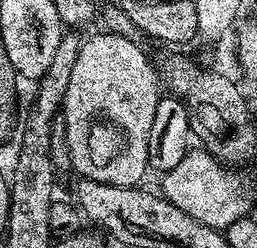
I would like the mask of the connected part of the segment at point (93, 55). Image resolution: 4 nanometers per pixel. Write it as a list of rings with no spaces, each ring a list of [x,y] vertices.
[[[100,32],[81,43],[74,70],[71,71],[70,86],[66,89],[62,113],[66,118],[72,167],[76,172],[80,171],[79,175],[83,179],[123,188],[141,183],[144,172],[149,171],[150,126],[154,122],[154,110],[158,110],[162,95],[162,76],[157,72],[148,61],[147,54],[128,36]]]

